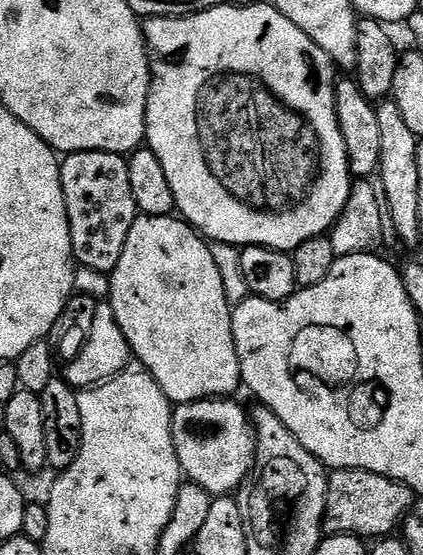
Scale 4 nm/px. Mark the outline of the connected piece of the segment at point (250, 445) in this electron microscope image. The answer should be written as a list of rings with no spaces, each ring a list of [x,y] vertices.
[[[224,396],[221,398],[202,398],[196,402],[180,402],[172,409],[171,412],[171,431],[173,432],[173,448],[177,452],[177,460],[179,467],[183,469],[184,475],[190,481],[195,482],[201,488],[205,488],[212,496],[231,496],[236,493],[246,483],[252,468],[257,461],[255,457],[255,427],[251,425],[250,413],[245,409],[242,410],[237,403],[231,402],[230,397]]]

